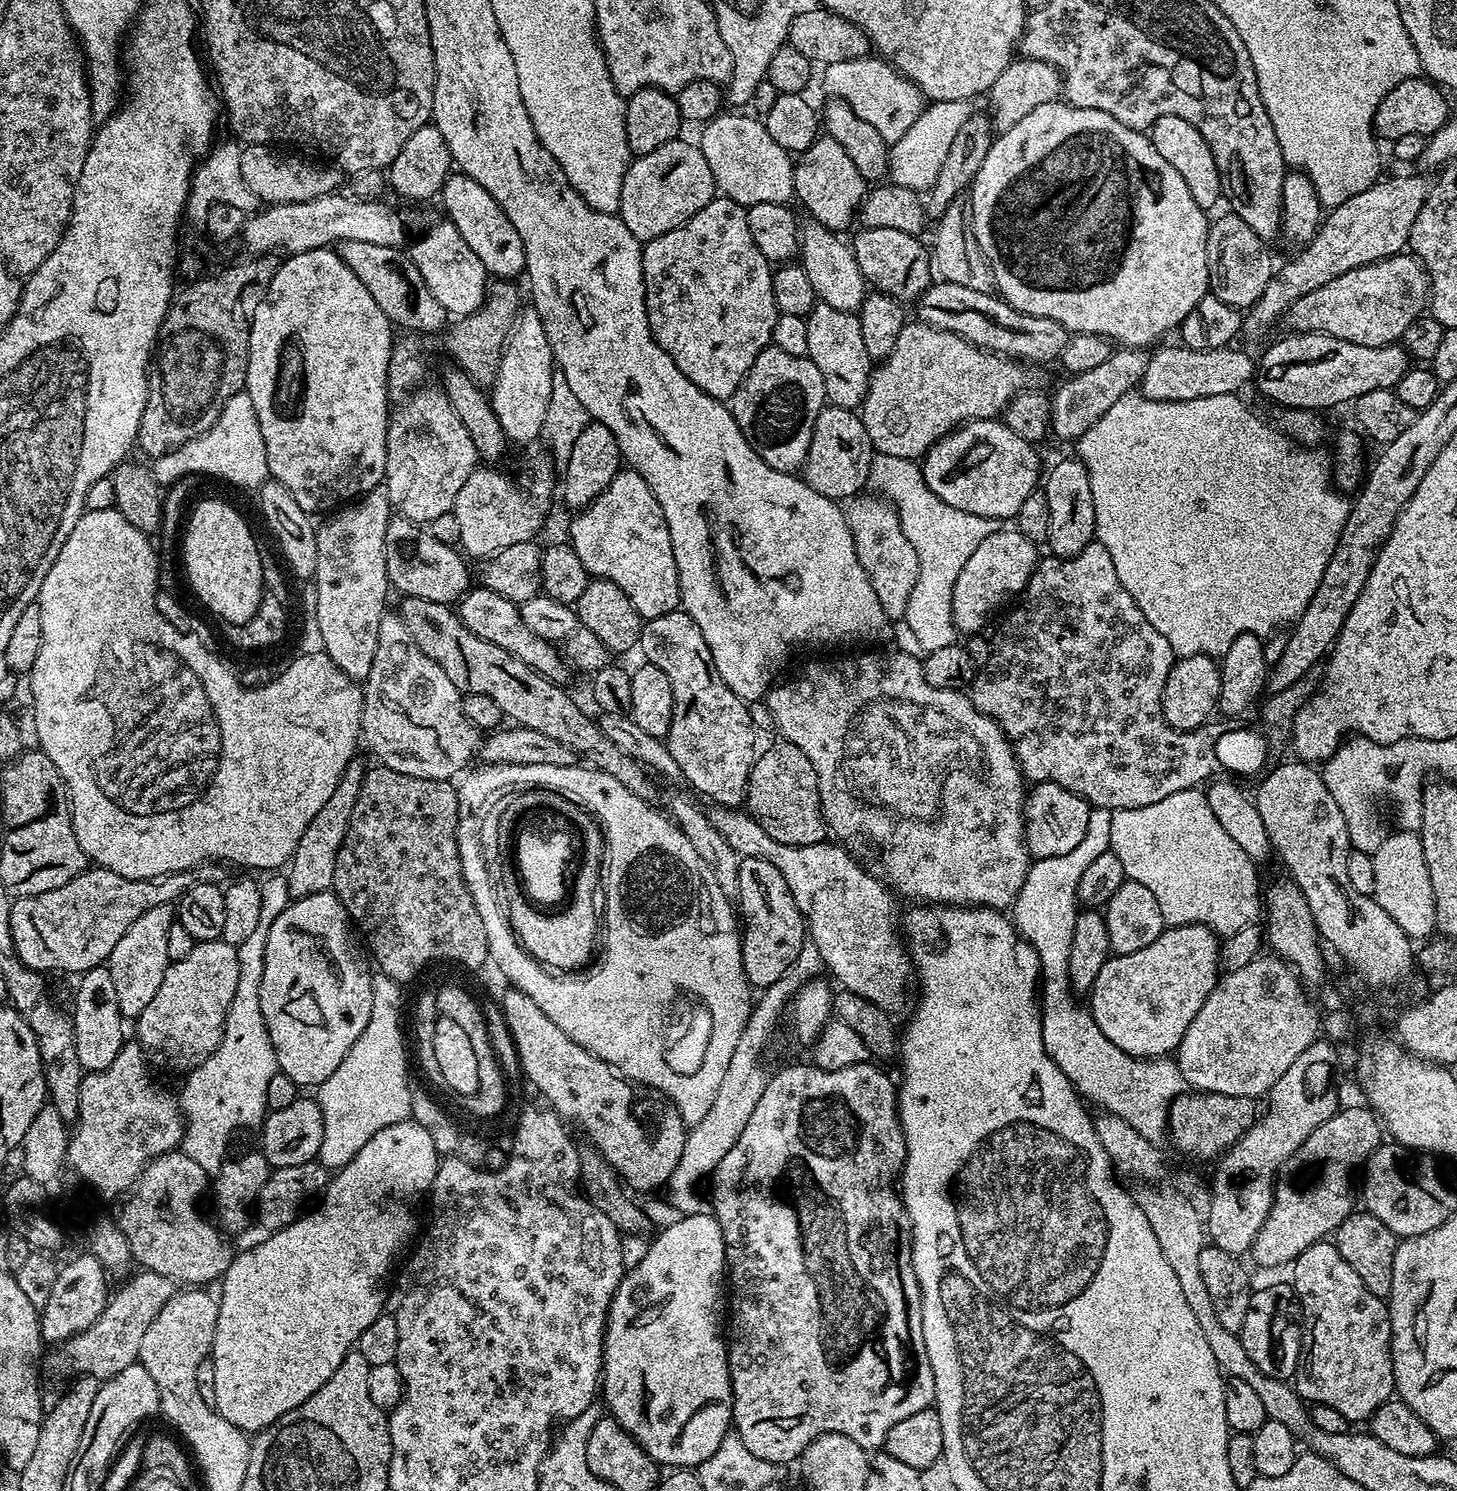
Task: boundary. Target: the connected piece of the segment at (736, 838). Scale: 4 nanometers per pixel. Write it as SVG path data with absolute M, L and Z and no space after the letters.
M712 806L709 809L706 812L708 820L714 830L718 830L722 838L730 844L731 850L740 858L762 858L770 862L770 866L774 866L774 870L778 870L782 878L786 878L786 886L790 886L790 894L794 894L794 902L804 915L810 942L818 946L818 954L822 954L825 969L836 975L839 987L843 991L858 994L866 1002L872 1002L874 1006L881 1008L883 1012L896 1014L908 1000L908 976L910 980L914 969L905 941L898 935L898 912L896 916L891 894L870 873L863 872L848 857L848 852L844 849L847 847L839 843L790 846L770 838L770 834L766 834L766 830L762 830L760 823L747 811L719 806Z

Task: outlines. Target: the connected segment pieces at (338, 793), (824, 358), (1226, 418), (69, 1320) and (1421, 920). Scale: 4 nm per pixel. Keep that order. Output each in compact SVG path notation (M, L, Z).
M356 780L356 788L335 787L334 793L329 801L318 814L314 816L312 822L307 826L306 831L299 839L295 854L292 856L286 879L288 882L288 894L291 899L300 899L310 894L329 891L333 884L334 868L336 858L341 848L341 844L347 832L347 826L357 802L357 797L361 790L362 783Z
M817 303L806 319L807 357L822 373L822 386L827 403L834 408L859 409L868 393L874 371L874 361L866 350L866 342L862 342L859 315L846 310L834 310L834 306L829 304Z
M1129 394L1118 398L1118 402L1114 402L1114 406L1110 406L1110 410L1090 426L1090 430L1080 435L1078 441L1078 459L1086 466L1086 474L1090 474L1090 494L1094 494L1095 539L1110 553L1114 570L1118 570L1118 582L1122 582L1130 598L1138 602L1138 610L1146 614L1146 622L1150 622L1150 626L1154 626L1154 630L1172 644L1177 657L1202 654L1223 658L1226 650L1230 650L1230 642L1234 642L1238 634L1252 632L1267 638L1277 630L1295 624L1322 582L1322 574L1338 546L1338 538L1348 517L1349 501L1345 493L1330 483L1330 460L1328 468L1327 458L1316 452L1320 450L1305 450L1297 446L1279 427L1272 425L1271 428L1246 405L1228 403L1232 402L1226 394L1182 402L1151 400L1143 394Z
M91 1254L76 1256L65 1268L61 1267L50 1287L50 1298L47 1299L40 1313L40 1338L45 1345L55 1346L69 1340L74 1334L86 1330L102 1314L110 1299L108 1283L110 1277L104 1271L98 1258Z
M1396 830L1393 836L1385 835L1371 857L1374 862L1374 897L1378 906L1382 906L1413 941L1431 937L1436 932L1434 889L1430 887L1430 870L1426 870L1426 854L1422 854L1419 835L1412 830Z

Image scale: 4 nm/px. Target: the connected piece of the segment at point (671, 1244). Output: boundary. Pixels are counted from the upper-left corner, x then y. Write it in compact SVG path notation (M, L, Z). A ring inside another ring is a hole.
M711 1214L680 1216L660 1233L651 1237L645 1257L625 1271L624 1281L618 1286L612 1304L608 1307L608 1323L604 1325L604 1366L602 1369L602 1400L608 1403L607 1411L616 1422L633 1436L642 1450L658 1466L668 1470L695 1470L706 1458L718 1450L724 1436L729 1435L732 1422L732 1383L728 1373L728 1344L720 1333L720 1303L726 1300L726 1265L724 1239L716 1217Z

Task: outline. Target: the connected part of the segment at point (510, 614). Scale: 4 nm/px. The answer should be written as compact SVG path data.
M476 587L466 592L463 599L459 601L458 615L463 624L474 634L478 634L478 638L486 642L494 642L494 646L502 646L502 650L514 654L514 658L526 662L526 666L530 666L548 680L563 681L566 664L557 645L551 640L543 640L538 634L534 634L534 630L530 630L530 626L526 626L526 622L521 621L519 605L508 598L503 598L500 594L495 594L489 588Z

